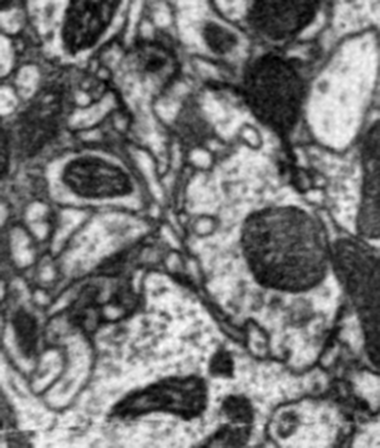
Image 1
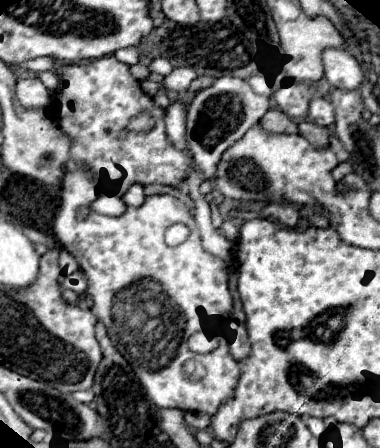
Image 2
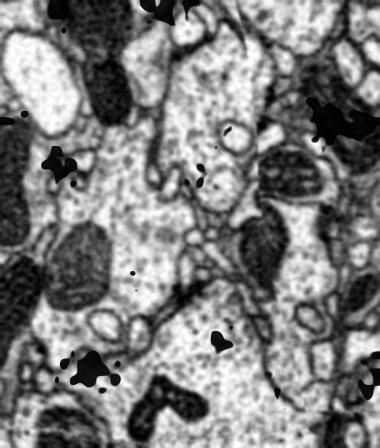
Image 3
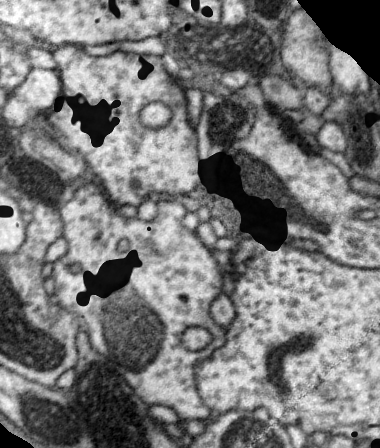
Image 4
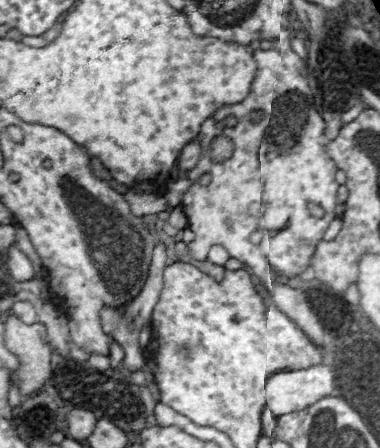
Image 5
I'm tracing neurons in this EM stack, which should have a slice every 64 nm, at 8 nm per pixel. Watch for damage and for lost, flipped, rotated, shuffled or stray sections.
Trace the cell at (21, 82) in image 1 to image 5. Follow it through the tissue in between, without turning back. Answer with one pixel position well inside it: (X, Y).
(106, 441)

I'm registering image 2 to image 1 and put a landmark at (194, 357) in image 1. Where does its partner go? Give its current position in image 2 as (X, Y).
(292, 311)

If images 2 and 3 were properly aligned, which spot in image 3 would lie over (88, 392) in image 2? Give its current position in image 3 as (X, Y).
(0, 259)

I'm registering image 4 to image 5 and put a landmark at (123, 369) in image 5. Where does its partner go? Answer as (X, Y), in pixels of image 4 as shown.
(206, 74)

